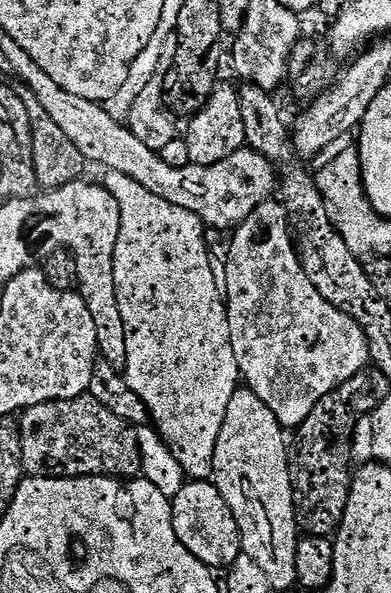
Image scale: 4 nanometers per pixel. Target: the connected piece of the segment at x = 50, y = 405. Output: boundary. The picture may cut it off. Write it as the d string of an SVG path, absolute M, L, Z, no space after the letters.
M85 394L73 400L48 400L33 408L23 409L18 420L20 430L20 457L24 471L32 478L75 478L77 476L106 476L109 478L136 478L141 475L140 447L136 428L128 424L92 395Z

